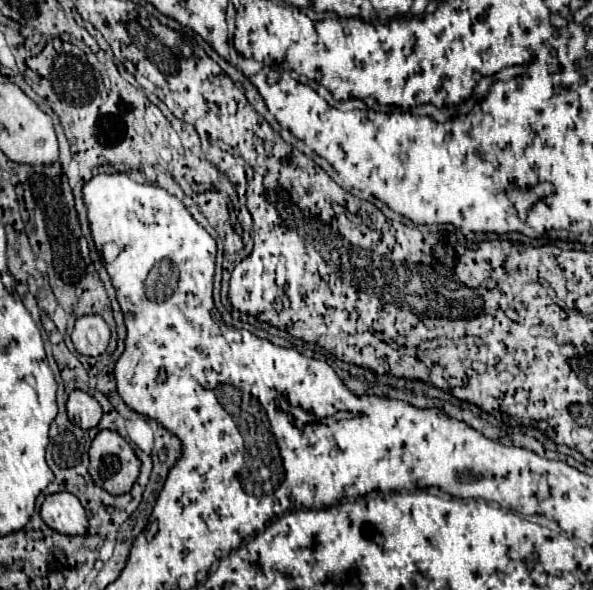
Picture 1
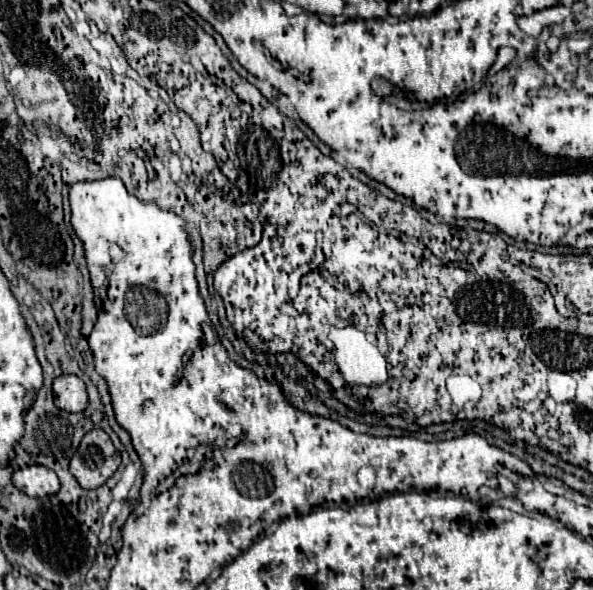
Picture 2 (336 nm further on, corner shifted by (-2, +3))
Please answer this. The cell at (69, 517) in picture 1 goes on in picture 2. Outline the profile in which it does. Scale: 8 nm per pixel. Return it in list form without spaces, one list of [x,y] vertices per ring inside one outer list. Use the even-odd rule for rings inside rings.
[[[28,466],[24,470],[14,472],[12,482],[18,490],[22,490],[28,496],[34,498],[44,498],[44,496],[54,496],[60,488],[60,480],[56,472],[44,468],[44,466]]]

